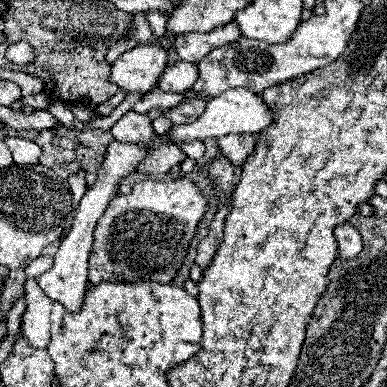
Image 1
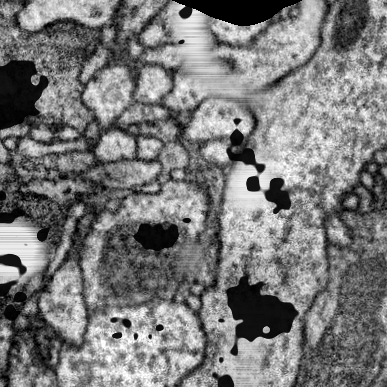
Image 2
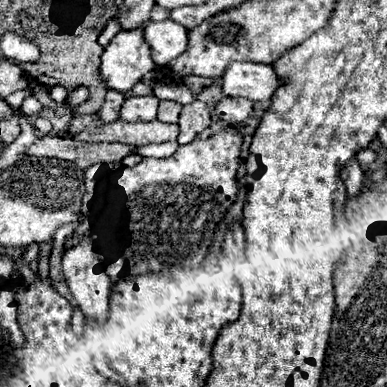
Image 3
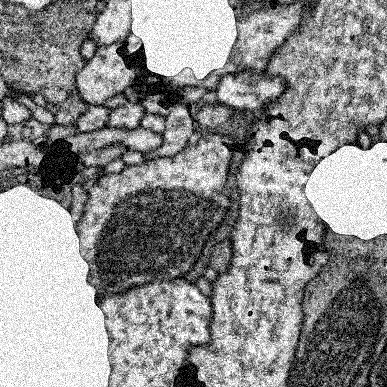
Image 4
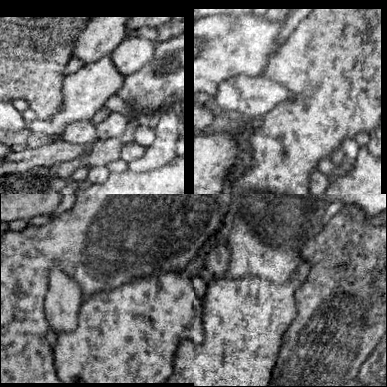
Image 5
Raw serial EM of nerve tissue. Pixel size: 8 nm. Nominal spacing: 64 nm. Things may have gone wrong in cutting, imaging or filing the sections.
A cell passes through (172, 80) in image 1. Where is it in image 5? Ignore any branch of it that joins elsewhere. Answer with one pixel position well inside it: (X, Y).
(135, 53)

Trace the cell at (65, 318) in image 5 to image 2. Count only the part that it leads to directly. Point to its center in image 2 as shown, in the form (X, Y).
(63, 305)

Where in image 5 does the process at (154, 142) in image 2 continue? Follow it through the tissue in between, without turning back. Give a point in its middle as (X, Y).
(144, 136)

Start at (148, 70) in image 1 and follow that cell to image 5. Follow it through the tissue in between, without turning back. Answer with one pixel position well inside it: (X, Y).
(85, 92)

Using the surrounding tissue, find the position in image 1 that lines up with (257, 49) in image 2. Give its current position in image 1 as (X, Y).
(281, 46)

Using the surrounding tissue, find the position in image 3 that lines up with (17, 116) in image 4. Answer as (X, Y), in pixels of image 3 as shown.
(31, 110)

